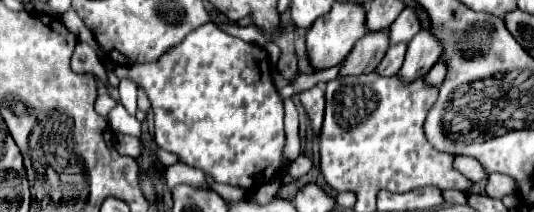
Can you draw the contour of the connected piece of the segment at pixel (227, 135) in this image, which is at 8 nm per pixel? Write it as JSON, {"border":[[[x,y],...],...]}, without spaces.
{"border":[[[206,22],[192,30],[178,46],[162,54],[156,62],[136,64],[130,70],[116,66],[116,76],[132,78],[142,86],[152,102],[156,146],[178,156],[178,162],[200,168],[218,184],[230,184],[254,190],[272,180],[284,166],[284,108],[282,98],[272,82],[272,64],[268,52],[258,46],[222,32],[216,24]]]}

